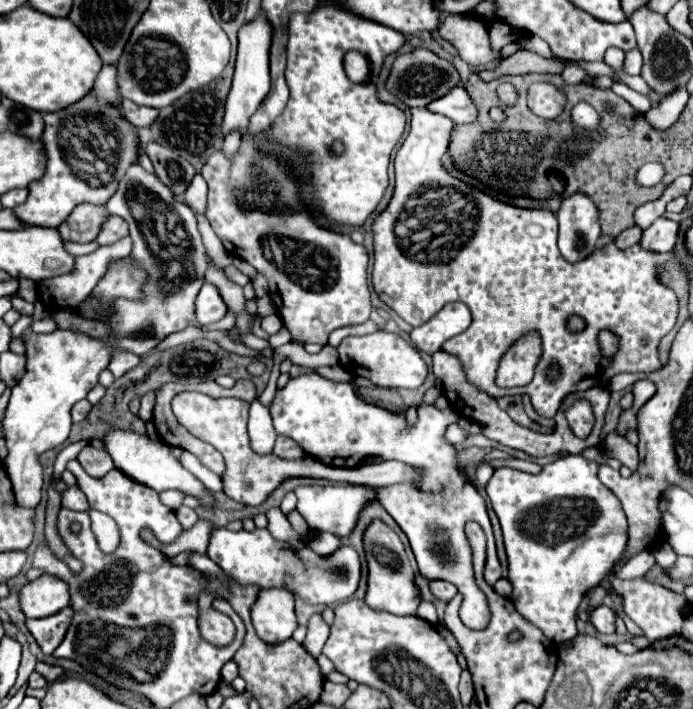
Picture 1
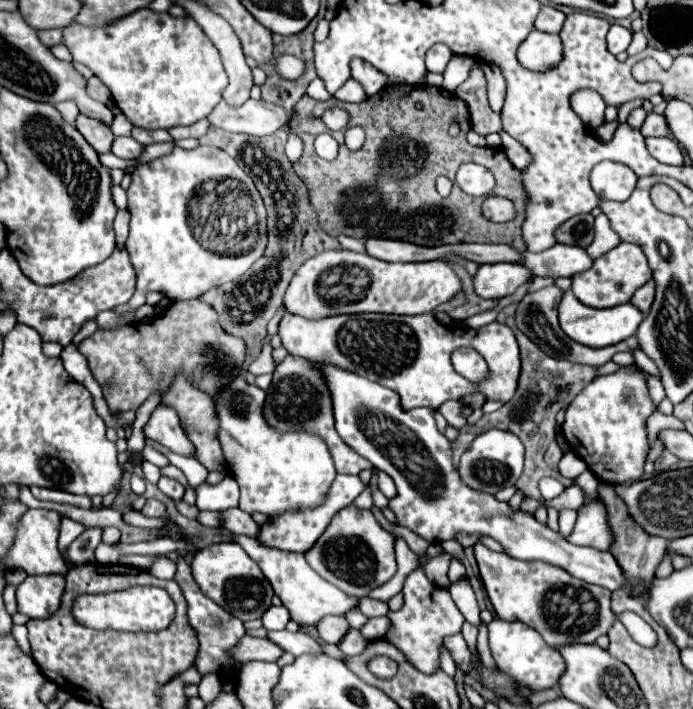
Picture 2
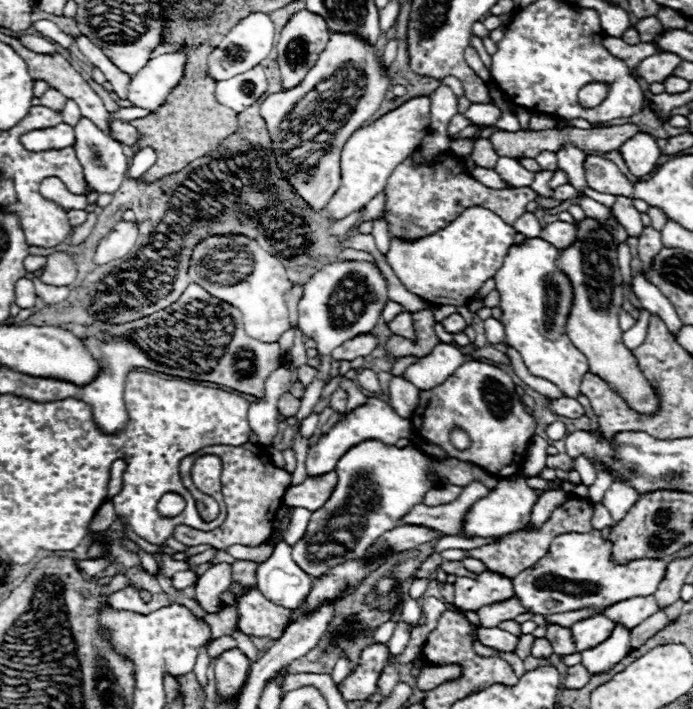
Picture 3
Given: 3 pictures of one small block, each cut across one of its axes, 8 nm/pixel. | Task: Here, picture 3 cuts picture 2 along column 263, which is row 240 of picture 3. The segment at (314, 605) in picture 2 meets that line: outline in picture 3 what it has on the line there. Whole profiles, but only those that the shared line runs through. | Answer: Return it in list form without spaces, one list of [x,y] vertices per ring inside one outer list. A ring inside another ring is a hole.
[[[552,222],[552,224],[548,224],[544,230],[542,230],[542,240],[546,240],[546,242],[550,242],[552,246],[556,246],[558,250],[560,248],[566,248],[566,246],[570,246],[572,244],[572,240],[574,240],[574,226],[572,224],[568,224],[568,222]]]

